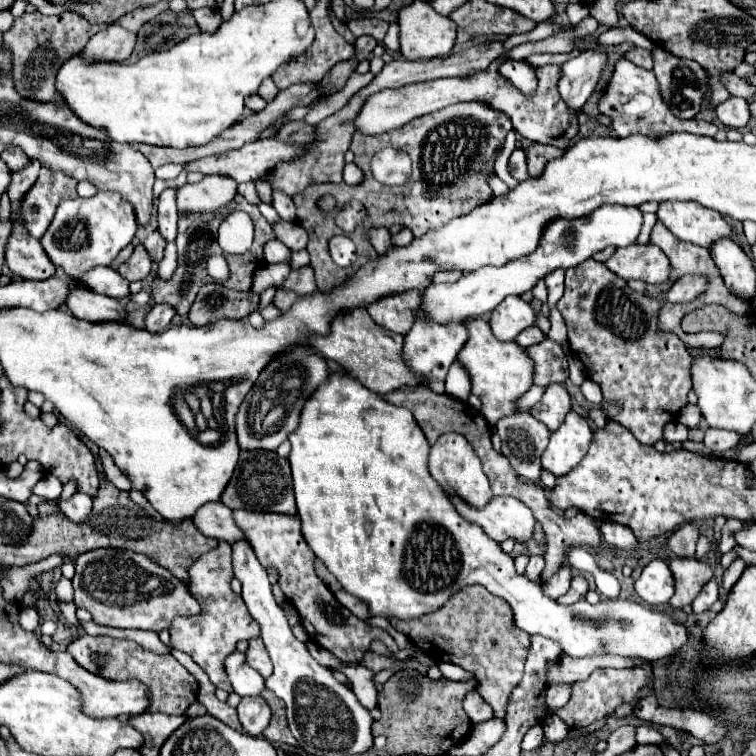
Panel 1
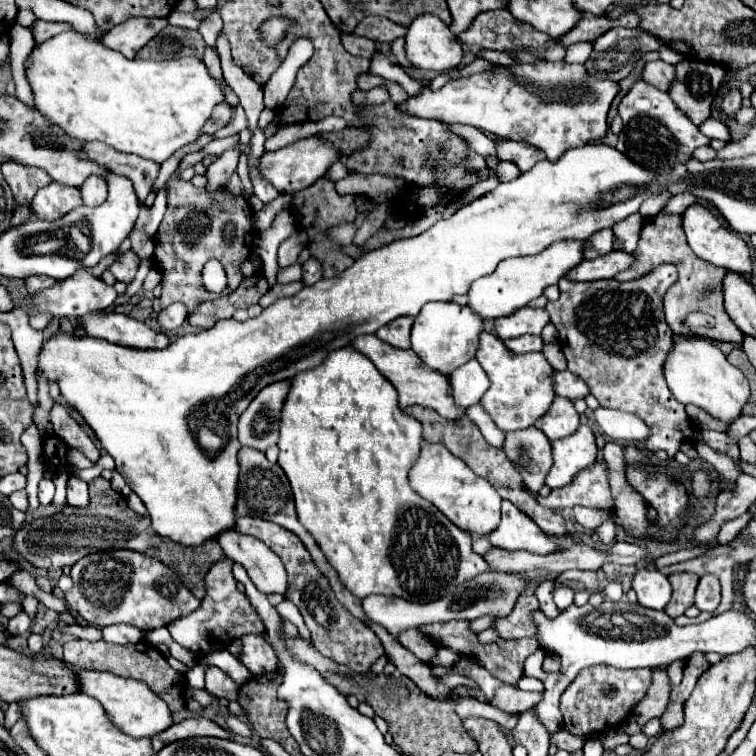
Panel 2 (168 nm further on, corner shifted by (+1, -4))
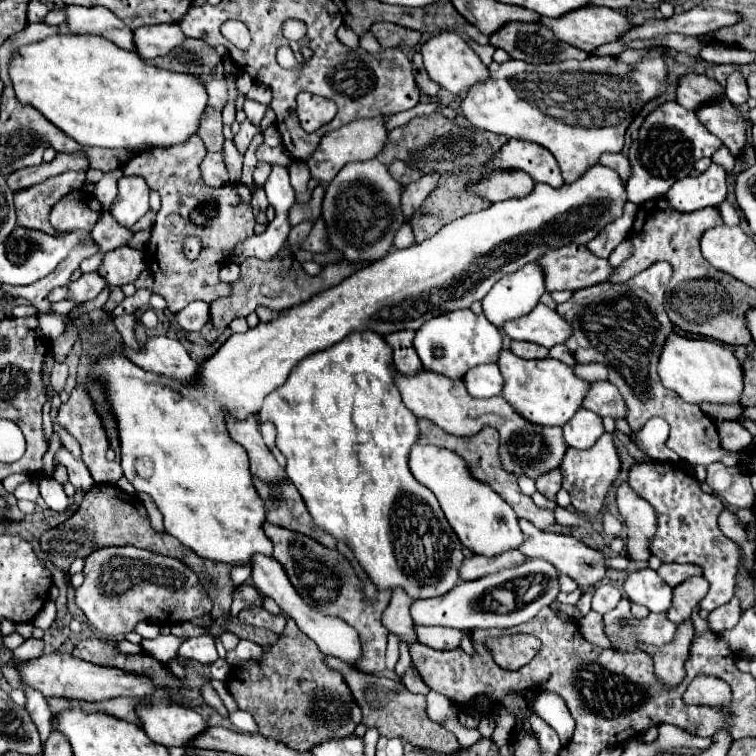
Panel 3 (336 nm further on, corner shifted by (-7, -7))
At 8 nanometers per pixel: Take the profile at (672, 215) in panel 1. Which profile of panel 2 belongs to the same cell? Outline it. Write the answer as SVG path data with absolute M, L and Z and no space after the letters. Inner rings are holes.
M695 204L695 206L687 208L687 212L683 214L683 230L687 234L687 242L689 242L691 250L699 258L703 258L715 266L723 266L727 270L733 270L737 274L751 274L753 272L753 262L751 262L751 252L749 252L747 242L737 232L725 228L721 224L721 220L705 206Z

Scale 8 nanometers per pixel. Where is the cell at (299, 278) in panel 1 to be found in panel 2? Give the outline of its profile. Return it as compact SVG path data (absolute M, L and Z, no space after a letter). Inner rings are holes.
M293 282L293 284L275 284L267 294L261 296L259 304L261 304L263 308L267 308L271 302L275 302L275 300L279 300L279 298L283 298L283 296L293 296L293 294L297 294L301 288L303 288L303 282Z

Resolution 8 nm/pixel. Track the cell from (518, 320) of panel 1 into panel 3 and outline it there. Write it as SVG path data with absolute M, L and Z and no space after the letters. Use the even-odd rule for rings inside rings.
M539 303L533 313L505 323L503 331L515 341L531 341L551 349L553 345L567 341L571 325L557 311Z

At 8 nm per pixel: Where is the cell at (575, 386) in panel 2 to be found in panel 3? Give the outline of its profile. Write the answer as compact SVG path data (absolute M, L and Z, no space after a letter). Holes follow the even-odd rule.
M593 381L583 399L583 407L599 417L625 417L625 401L609 381Z

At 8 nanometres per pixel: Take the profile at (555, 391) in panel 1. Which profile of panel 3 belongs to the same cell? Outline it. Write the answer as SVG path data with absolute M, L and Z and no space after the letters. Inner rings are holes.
M585 407L577 409L573 419L563 425L563 437L567 445L575 449L589 449L603 433L605 429L601 417Z

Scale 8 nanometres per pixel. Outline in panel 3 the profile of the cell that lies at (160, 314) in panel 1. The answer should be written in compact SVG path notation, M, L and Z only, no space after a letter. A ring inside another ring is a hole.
M193 301L177 315L177 325L185 331L201 331L201 327L209 321L209 305L203 301Z

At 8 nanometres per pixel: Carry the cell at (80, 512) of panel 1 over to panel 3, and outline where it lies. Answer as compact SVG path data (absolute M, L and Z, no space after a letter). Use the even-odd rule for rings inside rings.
M61 447L61 449L57 451L57 459L61 461L61 465L67 467L67 471L69 471L69 481L73 483L73 487L75 487L77 491L89 491L89 489L95 485L95 481L93 481L89 469L85 467L85 463L83 463L81 459L73 459L71 453L69 453L65 447Z

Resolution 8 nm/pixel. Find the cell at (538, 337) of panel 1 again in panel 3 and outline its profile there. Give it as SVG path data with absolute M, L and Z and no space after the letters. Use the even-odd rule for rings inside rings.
M513 341L511 351L521 359L545 359L549 355L549 351L541 349L541 345L533 345L533 343L527 343L527 341L525 343Z

